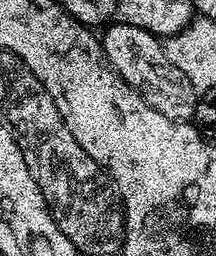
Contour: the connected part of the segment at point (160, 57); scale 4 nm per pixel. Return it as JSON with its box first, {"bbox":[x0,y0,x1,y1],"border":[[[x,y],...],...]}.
{"bbox":[102,22,198,122],"border":[[[121,22],[111,23],[104,32],[102,49],[108,65],[119,72],[130,88],[142,95],[150,108],[175,122],[195,119],[198,91],[186,76],[182,76],[182,72],[178,72],[178,68],[174,68],[174,64],[170,64],[170,60],[166,60],[163,41],[157,35]]]}

